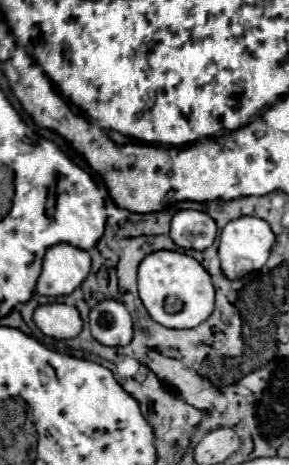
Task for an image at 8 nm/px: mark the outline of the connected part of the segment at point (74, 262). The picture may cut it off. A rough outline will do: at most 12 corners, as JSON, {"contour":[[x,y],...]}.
{"contour":[[52,245],[36,293],[72,293],[90,271],[90,255]]}

